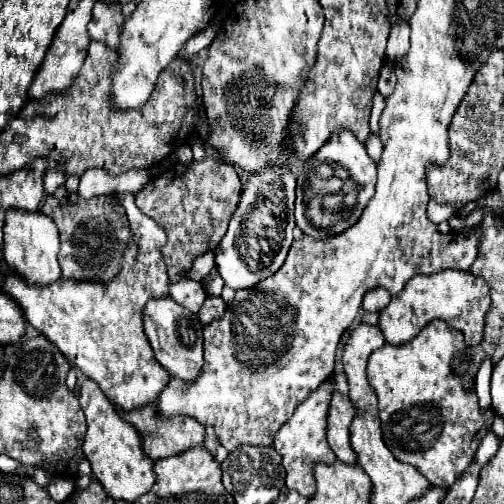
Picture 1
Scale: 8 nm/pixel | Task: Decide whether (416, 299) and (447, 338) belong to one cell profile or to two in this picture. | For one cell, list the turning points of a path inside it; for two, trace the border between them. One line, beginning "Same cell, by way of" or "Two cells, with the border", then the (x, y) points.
Two cells, with the border (385, 343), (395, 346), (408, 343), (428, 323), (439, 319), (447, 323), (448, 327), (460, 331), (464, 336), (467, 346)

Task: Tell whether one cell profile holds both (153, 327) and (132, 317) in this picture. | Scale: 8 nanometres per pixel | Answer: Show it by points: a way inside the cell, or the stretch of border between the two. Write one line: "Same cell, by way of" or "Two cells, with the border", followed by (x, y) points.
Two cells, with the border (169, 296), (150, 299), (142, 311), (142, 319), (144, 333), (148, 338), (150, 347), (152, 347), (155, 360), (168, 371), (171, 378)

